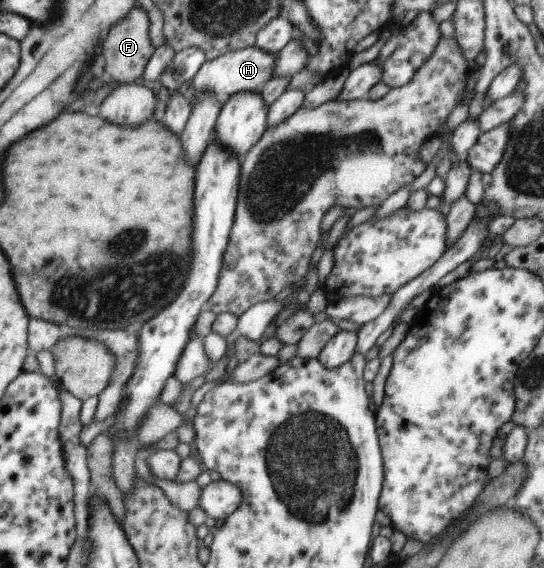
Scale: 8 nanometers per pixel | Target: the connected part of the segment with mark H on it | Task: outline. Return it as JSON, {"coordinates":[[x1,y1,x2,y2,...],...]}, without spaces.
{"coordinates":[[253,46,243,50,227,53,208,63,200,70,193,83,198,93,216,93,224,100,240,91,263,90,267,83,276,77,280,55,266,51,262,47]]}

